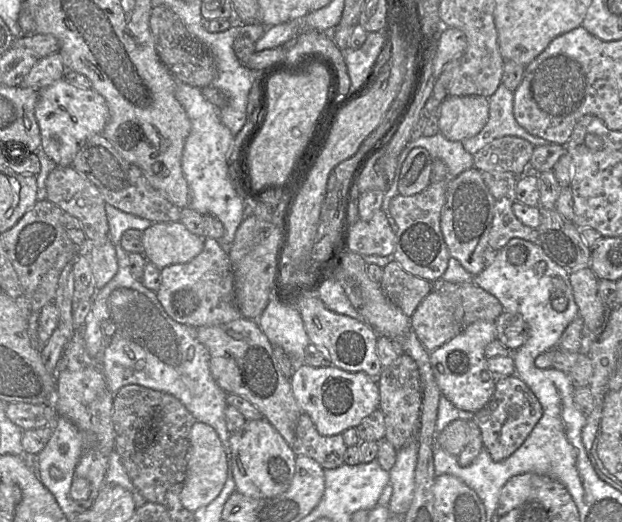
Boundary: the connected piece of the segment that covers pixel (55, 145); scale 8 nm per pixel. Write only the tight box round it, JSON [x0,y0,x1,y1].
[35,78,110,166]

